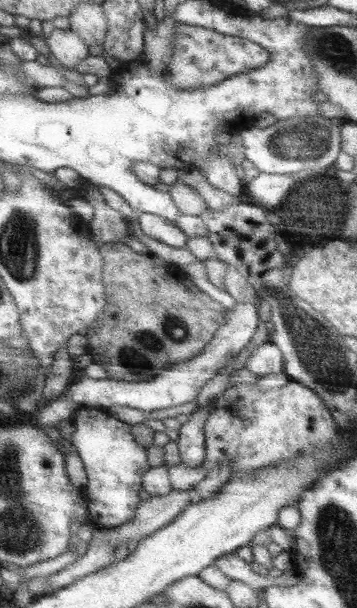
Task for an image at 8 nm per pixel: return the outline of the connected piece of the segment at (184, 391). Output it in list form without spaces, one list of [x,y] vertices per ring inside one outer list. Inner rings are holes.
[[[237,303],[232,310],[227,312],[227,321],[215,337],[208,343],[201,355],[187,359],[185,363],[175,363],[173,367],[161,371],[155,379],[150,380],[119,380],[115,377],[107,379],[91,379],[81,375],[69,387],[71,399],[81,406],[107,409],[113,405],[122,405],[127,408],[138,409],[143,413],[169,409],[185,403],[193,403],[201,391],[201,387],[213,379],[221,367],[225,367],[231,356],[236,356],[239,351],[249,345],[253,335],[259,327],[259,306],[256,303]]]

